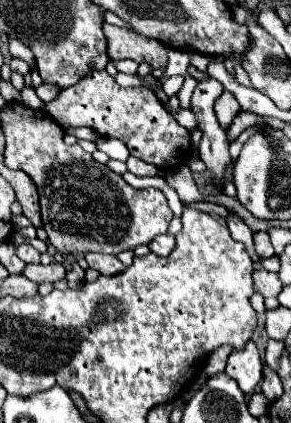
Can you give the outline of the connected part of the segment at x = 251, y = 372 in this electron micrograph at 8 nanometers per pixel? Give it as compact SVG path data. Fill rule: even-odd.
M248 341L242 351L230 353L226 375L232 377L244 393L256 391L262 381L262 355L254 341Z

